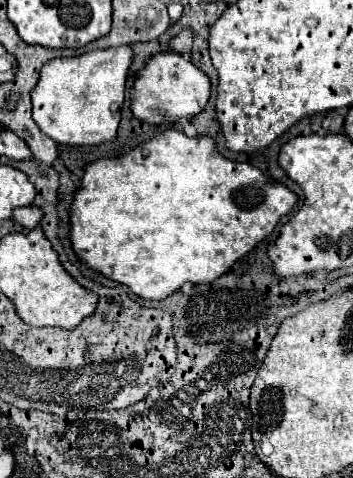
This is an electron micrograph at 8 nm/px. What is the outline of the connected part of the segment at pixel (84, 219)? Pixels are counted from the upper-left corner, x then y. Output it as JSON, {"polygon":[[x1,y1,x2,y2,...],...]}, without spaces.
{"polygon":[[171,128,161,132,161,134,157,134,157,136,153,136,153,138,149,138,149,140,145,140,143,144,139,144,137,148,129,150,123,156,99,158,95,162,91,162,89,166,85,166,85,172,83,172,83,178,81,178,81,186,77,188,77,192,73,196,73,204,69,208,69,226,71,226,71,230,69,230,67,238,71,240,75,256,87,268,103,274,109,280,125,284,133,294,137,294,143,300,163,300,163,298,171,296,173,292,177,292,185,282,191,282,191,284,205,282,205,284,209,284,209,282,215,282,221,274,229,272,229,268,239,258,243,258,247,252,251,252,263,238,267,238,273,232,273,228,277,226,281,216,285,216,285,214,289,214,293,210,295,202,297,202,297,196,289,188,285,188,283,184,273,182,259,168,255,168,251,164,225,160,217,152,213,138,209,138,209,136,191,138,191,136]]}

